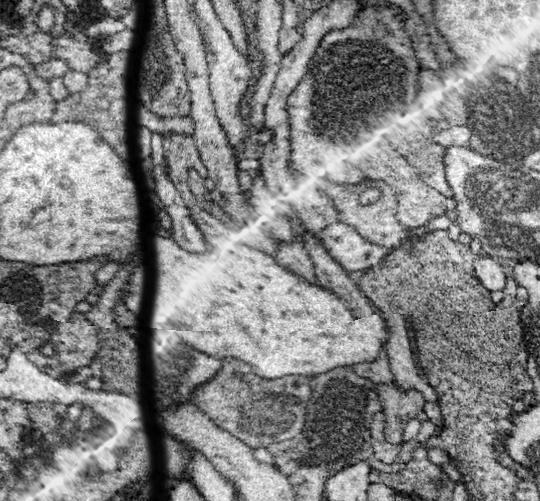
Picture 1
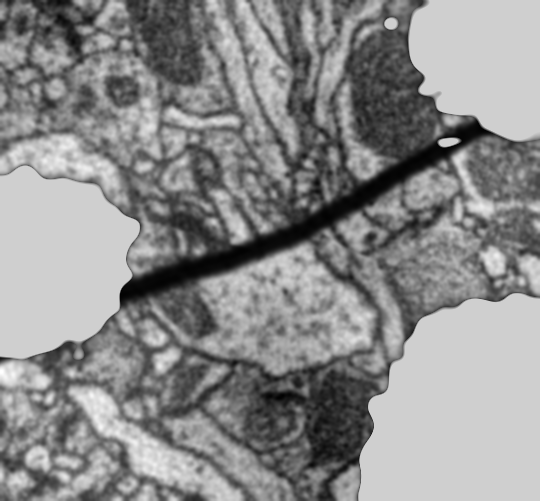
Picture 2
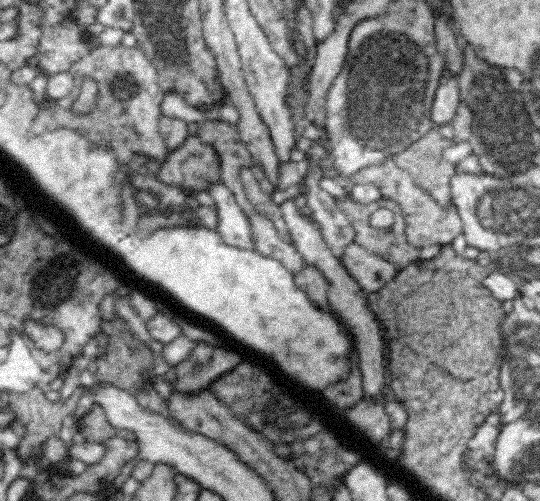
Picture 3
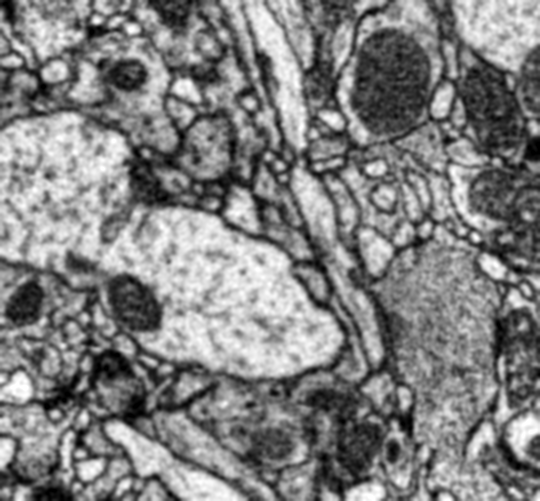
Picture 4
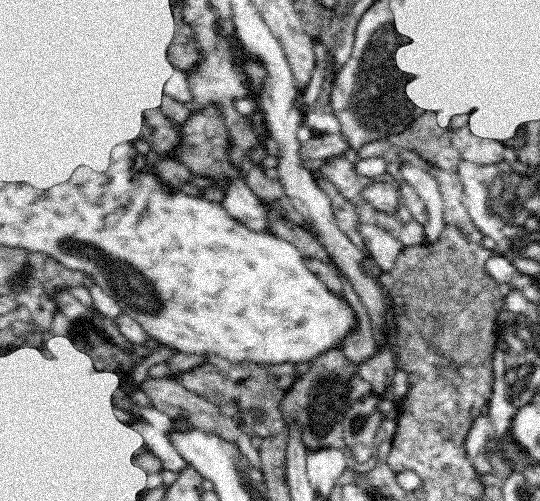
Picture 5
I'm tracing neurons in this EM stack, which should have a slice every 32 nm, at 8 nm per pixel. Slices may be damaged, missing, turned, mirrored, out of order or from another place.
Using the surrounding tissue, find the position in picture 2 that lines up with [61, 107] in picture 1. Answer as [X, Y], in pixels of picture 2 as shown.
[45, 116]

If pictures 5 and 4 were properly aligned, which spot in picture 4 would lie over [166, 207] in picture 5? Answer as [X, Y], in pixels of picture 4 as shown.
[165, 216]

